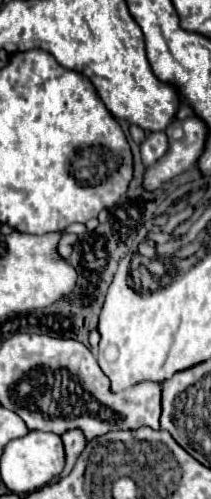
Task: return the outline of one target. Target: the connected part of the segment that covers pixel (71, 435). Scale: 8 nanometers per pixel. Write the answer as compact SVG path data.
M70 430L70 432L62 434L62 442L64 442L64 450L66 450L66 466L64 466L62 474L58 476L58 480L70 474L70 470L74 468L76 458L82 454L82 450L86 446L86 440L84 440L84 436L82 436L80 430Z

